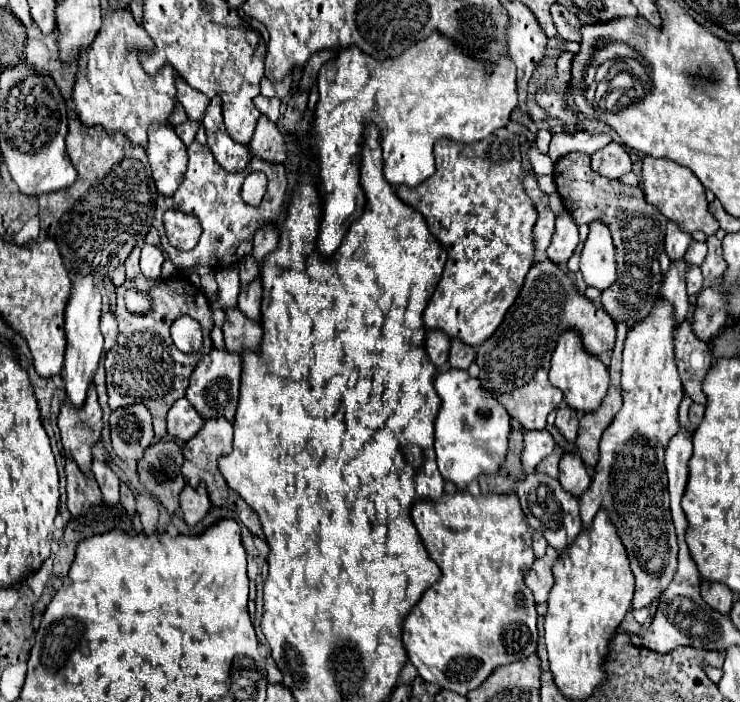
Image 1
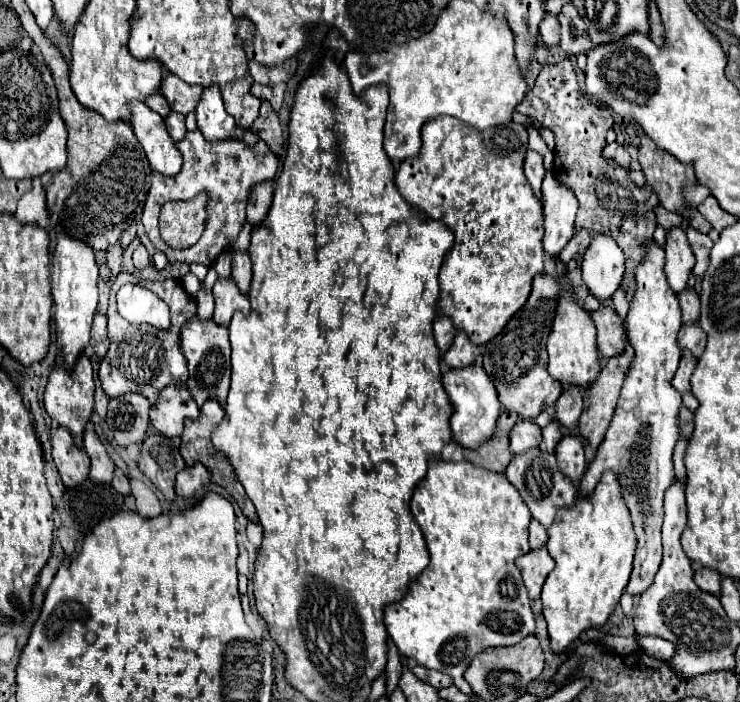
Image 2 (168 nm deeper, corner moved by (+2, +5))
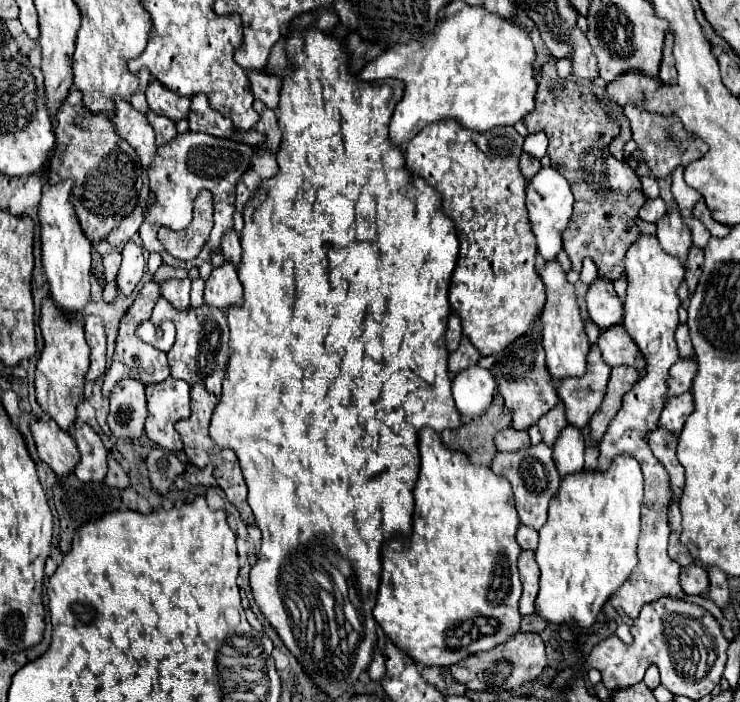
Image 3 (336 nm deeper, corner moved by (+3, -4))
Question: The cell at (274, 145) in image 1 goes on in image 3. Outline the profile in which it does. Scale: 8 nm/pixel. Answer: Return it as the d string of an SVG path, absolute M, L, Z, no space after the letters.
M254 101L254 109L260 115L260 121L256 123L256 131L260 131L260 133L266 135L266 141L260 147L268 149L268 151L272 151L276 155L276 151L280 147L280 137L282 137L280 129L278 129L278 119L276 119L274 111L268 109L268 107L264 107L260 101Z

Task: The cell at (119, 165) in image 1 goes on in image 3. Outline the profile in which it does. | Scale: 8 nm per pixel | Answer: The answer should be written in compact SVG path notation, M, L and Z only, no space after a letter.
M70 89L64 105L56 113L54 133L58 145L48 163L48 181L60 183L72 179L74 189L70 203L74 205L80 227L90 243L100 243L128 217L128 213L132 213L132 209L136 209L144 169L136 151L116 133L112 121L104 113L88 113L80 103L82 95Z

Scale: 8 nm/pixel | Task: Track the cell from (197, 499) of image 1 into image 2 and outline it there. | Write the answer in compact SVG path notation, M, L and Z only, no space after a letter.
M195 462L193 466L189 466L177 474L175 492L177 492L177 496L191 498L195 494L195 490L201 488L203 484L207 484L209 480L211 480L209 470L201 462Z

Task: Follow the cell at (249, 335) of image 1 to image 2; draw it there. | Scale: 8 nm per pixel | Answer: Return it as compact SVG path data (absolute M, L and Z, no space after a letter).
M231 278L217 280L213 286L215 296L215 314L213 320L217 324L229 324L235 310L241 310L243 314L249 314L249 298L237 288L237 284Z

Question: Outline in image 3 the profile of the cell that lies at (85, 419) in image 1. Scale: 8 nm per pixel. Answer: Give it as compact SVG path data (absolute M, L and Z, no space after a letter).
M52 299L44 301L40 315L44 351L36 367L36 397L38 405L68 433L76 421L76 407L84 401L84 381L90 365L90 347L84 339L84 323L80 317L64 315Z

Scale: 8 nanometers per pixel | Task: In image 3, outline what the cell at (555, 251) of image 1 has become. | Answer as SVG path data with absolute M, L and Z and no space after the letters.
M552 167L540 169L540 173L526 187L528 219L532 223L532 231L538 241L538 253L546 261L554 261L556 255L562 251L562 233L570 223L572 205L574 205L574 197L572 197L568 181L560 173L556 173L556 169Z

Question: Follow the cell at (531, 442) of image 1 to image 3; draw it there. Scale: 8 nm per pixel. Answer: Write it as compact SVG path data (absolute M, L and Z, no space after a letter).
M512 427L500 431L494 437L494 441L496 441L498 451L520 451L520 449L528 449L532 445L528 431L516 431Z

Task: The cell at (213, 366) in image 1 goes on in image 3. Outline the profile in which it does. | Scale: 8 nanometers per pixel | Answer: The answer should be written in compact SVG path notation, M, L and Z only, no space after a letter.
M158 299L152 319L170 319L176 325L176 343L168 351L168 365L172 371L172 377L182 377L190 387L196 383L204 385L208 393L214 393L216 397L222 395L222 379L226 375L226 365L230 357L228 349L228 323L226 313L220 309L212 309L208 305L202 305L198 309L174 309L166 299Z

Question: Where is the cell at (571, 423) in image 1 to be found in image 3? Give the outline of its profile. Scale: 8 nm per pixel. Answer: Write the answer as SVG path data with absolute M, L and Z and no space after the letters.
M592 345L588 353L586 375L564 379L558 389L558 395L566 407L566 419L570 425L582 429L590 421L592 413L602 403L608 377L610 377L610 369L602 361L596 345Z

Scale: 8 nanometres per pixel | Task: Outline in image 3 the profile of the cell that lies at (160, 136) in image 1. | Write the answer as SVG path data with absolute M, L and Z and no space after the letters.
M116 99L116 113L112 117L116 133L126 139L138 153L140 163L150 167L152 157L156 155L156 133L148 123L146 115L136 111L128 101Z

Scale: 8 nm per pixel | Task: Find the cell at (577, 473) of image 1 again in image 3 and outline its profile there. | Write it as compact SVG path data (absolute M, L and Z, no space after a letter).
M568 425L554 443L554 463L562 477L580 473L584 469L584 439L580 431Z

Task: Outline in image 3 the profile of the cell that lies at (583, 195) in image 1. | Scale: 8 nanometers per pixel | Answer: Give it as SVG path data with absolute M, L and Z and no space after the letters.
M552 57L542 67L536 107L522 121L530 133L544 131L548 135L548 157L552 159L552 167L566 177L572 187L576 203L570 225L564 233L564 251L568 253L572 267L580 271L582 261L592 257L600 275L620 279L626 277L624 255L640 237L640 227L636 223L638 211L648 199L642 193L634 169L628 163L614 159L608 151L610 141L620 133L618 123L598 105L596 95L588 85L558 77L554 63L556 59Z

